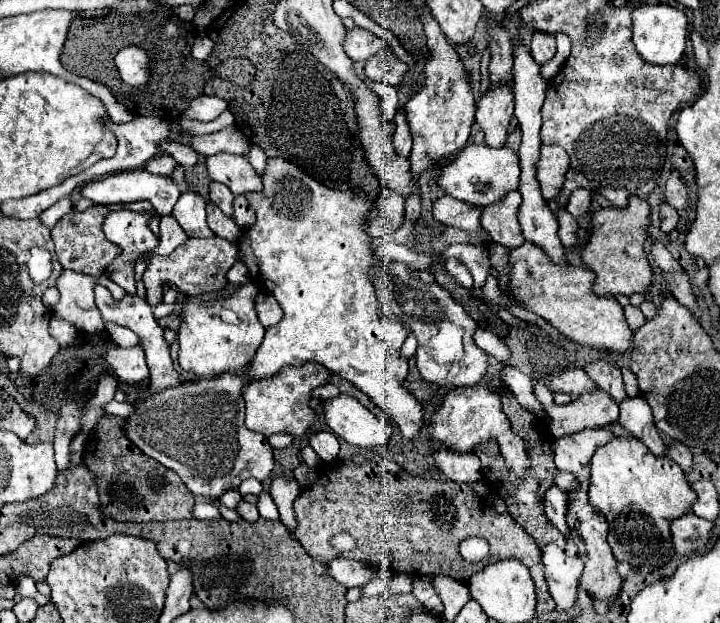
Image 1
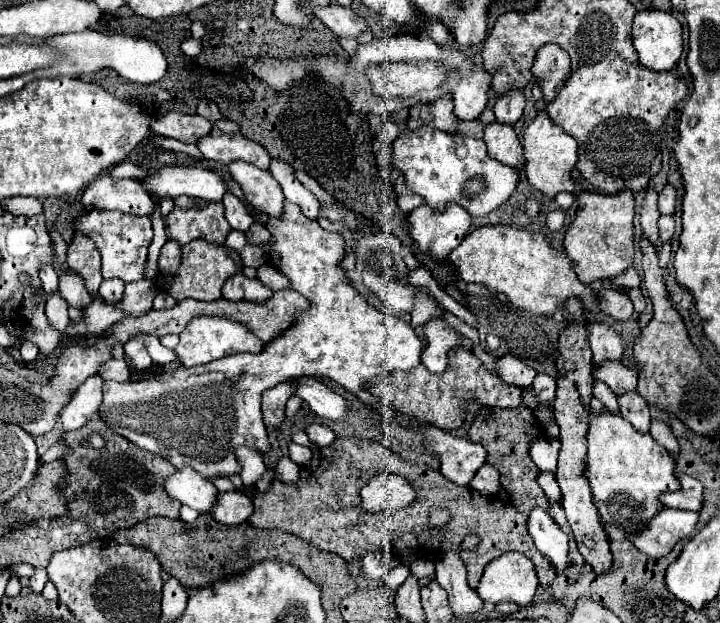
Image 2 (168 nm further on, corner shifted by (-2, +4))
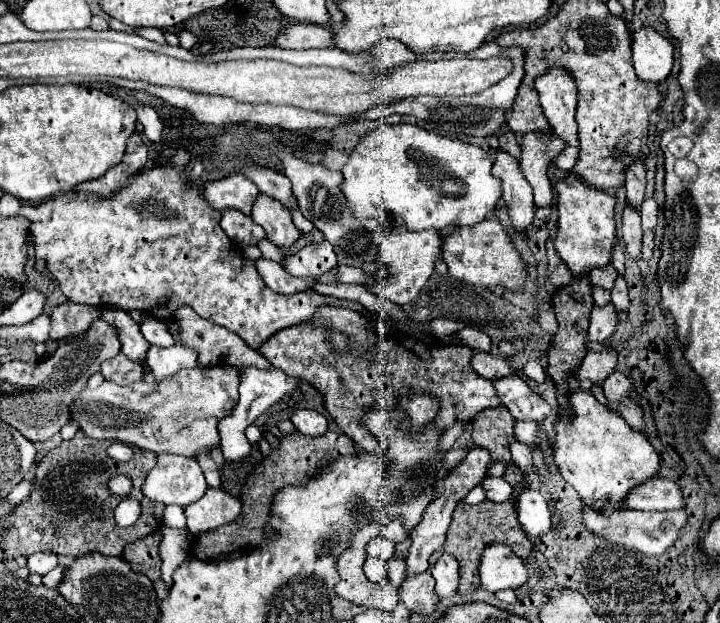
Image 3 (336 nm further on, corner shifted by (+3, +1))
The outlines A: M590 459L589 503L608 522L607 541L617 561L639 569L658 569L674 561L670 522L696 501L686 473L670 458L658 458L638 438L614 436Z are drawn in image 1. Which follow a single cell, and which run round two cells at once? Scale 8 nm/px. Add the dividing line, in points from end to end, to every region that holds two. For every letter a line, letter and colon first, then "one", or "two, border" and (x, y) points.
A: one

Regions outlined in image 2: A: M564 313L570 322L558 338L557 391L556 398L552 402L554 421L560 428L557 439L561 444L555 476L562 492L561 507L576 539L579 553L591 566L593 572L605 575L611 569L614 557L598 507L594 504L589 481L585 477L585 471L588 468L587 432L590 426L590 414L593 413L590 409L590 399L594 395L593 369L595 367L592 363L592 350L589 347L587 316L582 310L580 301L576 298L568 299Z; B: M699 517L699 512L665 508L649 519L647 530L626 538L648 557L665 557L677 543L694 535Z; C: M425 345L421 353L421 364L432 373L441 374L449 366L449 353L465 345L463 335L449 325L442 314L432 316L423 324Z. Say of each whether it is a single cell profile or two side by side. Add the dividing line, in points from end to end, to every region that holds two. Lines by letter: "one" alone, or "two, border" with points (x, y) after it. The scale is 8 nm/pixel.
A: one
B: one
C: one

